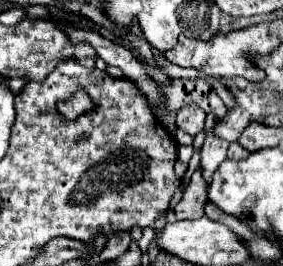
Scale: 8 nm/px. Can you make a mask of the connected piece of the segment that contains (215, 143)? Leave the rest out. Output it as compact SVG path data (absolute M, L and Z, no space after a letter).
M213 130L205 134L205 144L201 148L201 168L203 168L203 176L207 182L211 182L213 172L227 158L227 148L229 148L229 142L215 136Z

